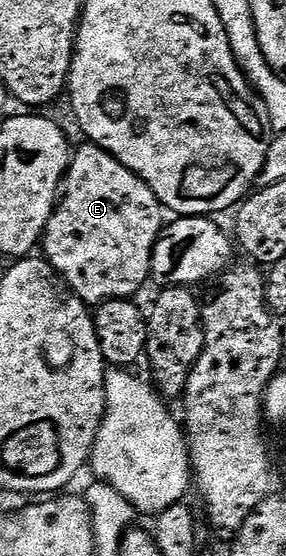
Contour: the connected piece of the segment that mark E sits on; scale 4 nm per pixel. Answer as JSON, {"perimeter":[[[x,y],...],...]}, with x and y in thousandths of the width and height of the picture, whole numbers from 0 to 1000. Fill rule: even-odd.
{"perimeter":[[[290,257],[252,282],[245,277],[213,353],[150,415],[143,455],[220,500],[234,518],[311,552],[343,552],[381,540],[448,540],[469,536],[469,527],[531,496],[538,441],[577,410],[570,388],[577,378],[549,351],[535,351],[528,338],[476,311],[451,308],[451,300],[437,300],[353,263]]]}

